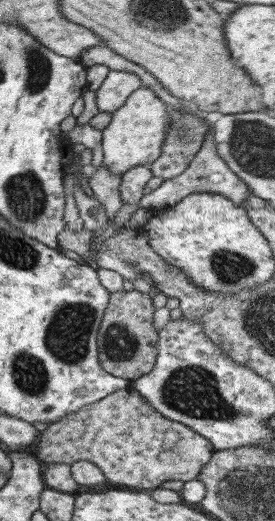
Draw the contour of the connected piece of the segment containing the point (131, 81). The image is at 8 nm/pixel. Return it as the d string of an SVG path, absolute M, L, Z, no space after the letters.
M109 70L101 85L95 90L95 104L99 112L113 113L126 97L140 88L139 78L131 72Z

